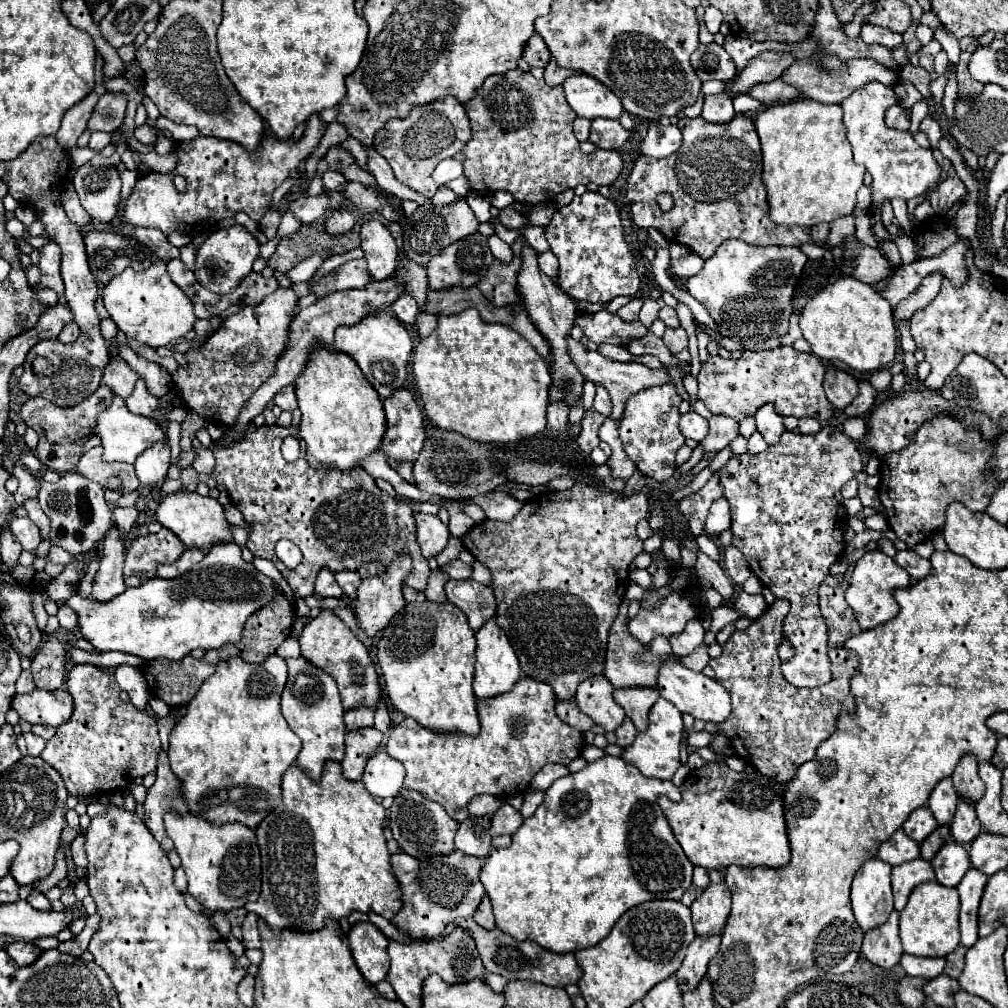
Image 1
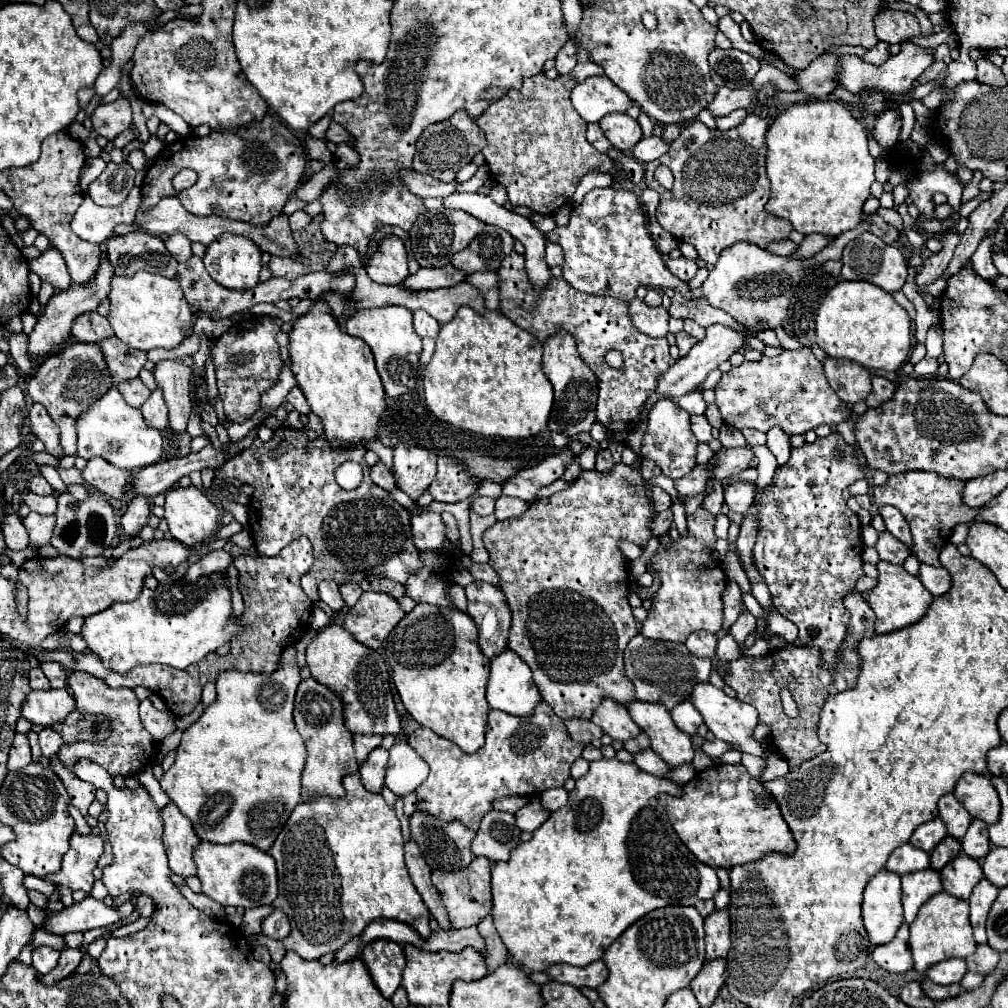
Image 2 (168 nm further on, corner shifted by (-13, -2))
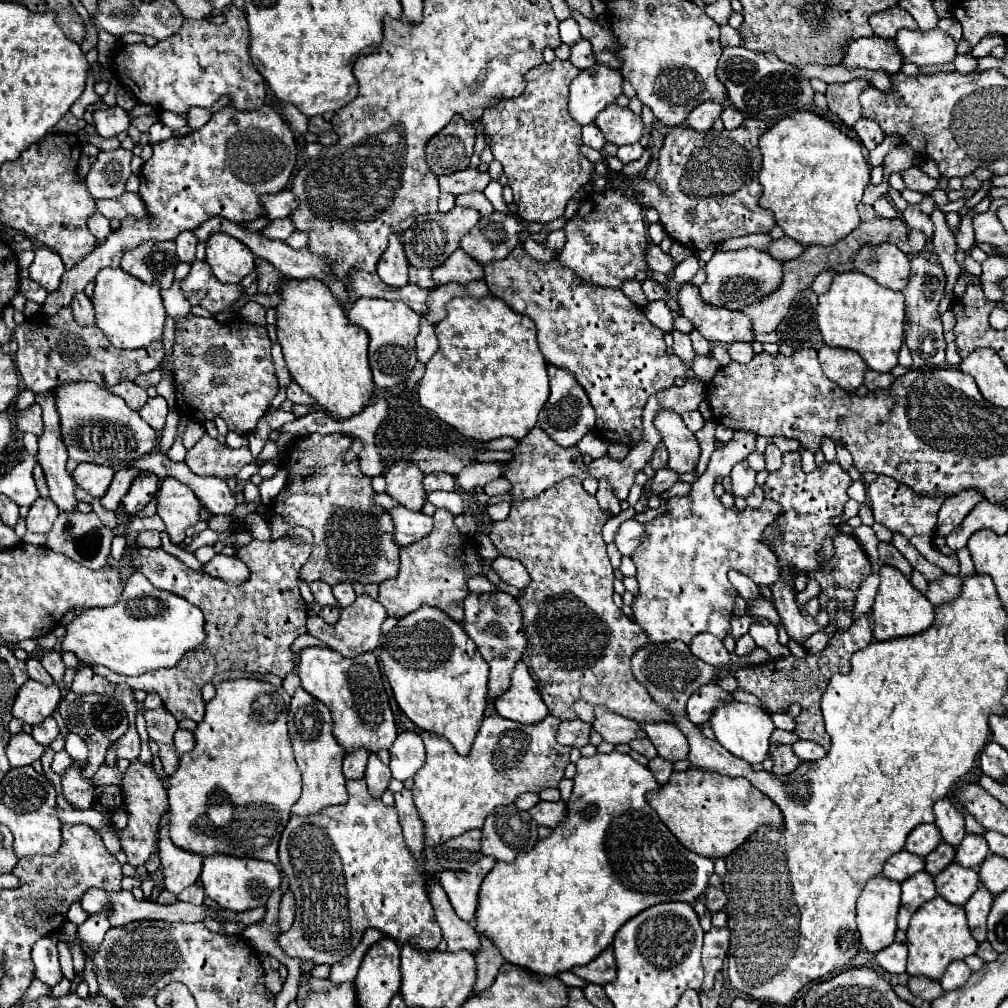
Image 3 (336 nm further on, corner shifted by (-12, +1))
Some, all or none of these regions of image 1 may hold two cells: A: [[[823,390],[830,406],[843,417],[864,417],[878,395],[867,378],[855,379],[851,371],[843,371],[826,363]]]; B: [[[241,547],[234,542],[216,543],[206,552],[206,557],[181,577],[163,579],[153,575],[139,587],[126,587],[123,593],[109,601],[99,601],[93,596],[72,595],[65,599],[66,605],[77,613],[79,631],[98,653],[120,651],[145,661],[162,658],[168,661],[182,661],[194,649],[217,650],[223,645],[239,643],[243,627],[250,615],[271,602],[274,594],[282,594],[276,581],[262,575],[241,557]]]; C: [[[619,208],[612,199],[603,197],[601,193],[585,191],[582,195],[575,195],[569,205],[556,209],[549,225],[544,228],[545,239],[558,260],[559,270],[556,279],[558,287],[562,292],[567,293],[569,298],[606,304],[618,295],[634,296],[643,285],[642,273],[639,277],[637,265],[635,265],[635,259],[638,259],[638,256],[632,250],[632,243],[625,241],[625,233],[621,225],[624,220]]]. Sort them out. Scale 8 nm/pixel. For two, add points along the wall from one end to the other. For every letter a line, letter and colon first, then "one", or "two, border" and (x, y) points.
A: two, border (858, 381), (857, 394), (840, 412)
B: one
C: one

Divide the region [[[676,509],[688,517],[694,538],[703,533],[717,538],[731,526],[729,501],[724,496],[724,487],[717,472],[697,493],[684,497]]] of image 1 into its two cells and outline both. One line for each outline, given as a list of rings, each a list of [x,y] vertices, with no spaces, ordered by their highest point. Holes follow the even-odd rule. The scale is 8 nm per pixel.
[[[714,472],[707,484],[699,489],[697,493],[684,497],[677,504],[677,511],[684,513],[688,517],[689,529],[694,538],[704,533],[709,508],[713,501],[716,501],[720,496],[724,496],[724,487],[721,485],[720,476],[717,472]]]
[[[720,496],[713,501],[705,520],[704,533],[717,538],[731,526],[729,501],[725,496]]]

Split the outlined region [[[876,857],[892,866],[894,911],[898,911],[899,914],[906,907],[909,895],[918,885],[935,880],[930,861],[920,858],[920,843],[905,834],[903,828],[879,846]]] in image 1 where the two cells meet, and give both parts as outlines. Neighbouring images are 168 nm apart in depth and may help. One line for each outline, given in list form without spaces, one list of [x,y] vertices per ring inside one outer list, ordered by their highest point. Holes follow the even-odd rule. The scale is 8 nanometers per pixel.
[[[901,828],[879,846],[876,857],[892,867],[902,865],[920,858],[920,843],[913,841]]]
[[[923,858],[892,867],[891,886],[894,896],[894,911],[899,914],[906,907],[911,892],[918,885],[935,880],[933,866]]]

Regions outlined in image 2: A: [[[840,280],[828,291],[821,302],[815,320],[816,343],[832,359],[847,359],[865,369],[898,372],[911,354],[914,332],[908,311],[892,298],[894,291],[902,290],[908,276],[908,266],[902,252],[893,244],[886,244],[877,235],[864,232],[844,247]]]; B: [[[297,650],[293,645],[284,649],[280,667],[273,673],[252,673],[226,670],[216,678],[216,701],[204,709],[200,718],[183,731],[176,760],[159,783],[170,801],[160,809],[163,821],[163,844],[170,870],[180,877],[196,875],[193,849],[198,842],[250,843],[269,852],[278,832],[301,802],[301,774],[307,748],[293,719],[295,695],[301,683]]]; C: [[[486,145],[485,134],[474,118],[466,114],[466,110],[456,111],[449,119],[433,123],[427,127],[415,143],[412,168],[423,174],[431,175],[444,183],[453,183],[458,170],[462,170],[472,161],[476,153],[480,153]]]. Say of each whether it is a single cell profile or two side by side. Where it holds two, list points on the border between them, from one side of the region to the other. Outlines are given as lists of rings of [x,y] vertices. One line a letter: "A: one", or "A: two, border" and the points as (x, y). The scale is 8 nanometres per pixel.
A: two, border (840, 279), (867, 280), (891, 293)
B: two, border (170, 801), (191, 822), (195, 833), (201, 839)
C: one

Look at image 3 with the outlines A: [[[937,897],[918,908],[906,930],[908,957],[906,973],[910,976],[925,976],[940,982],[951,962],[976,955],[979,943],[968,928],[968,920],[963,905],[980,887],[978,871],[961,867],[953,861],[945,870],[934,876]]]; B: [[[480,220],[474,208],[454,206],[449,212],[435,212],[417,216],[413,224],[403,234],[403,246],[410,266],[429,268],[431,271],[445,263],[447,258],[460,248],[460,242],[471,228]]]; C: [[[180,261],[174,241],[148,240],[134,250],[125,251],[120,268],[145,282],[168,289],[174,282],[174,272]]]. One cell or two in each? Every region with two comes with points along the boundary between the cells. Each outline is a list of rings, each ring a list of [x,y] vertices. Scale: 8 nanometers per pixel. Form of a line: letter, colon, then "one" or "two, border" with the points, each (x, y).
A: two, border (937, 895), (953, 904), (962, 906)
B: one
C: one

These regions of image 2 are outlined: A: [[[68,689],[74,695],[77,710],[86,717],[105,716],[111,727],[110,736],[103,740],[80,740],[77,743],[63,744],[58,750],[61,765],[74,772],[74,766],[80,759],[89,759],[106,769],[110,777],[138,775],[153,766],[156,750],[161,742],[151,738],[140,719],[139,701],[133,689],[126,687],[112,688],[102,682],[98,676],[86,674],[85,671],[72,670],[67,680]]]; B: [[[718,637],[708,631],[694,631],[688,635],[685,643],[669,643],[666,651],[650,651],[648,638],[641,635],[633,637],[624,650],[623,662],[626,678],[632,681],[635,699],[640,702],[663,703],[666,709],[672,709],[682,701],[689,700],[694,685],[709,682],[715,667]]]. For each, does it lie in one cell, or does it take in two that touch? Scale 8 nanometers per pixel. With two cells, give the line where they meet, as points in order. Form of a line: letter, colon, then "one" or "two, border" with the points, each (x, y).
A: one
B: two, border (685, 643), (685, 647), (695, 656), (707, 657), (714, 661)

